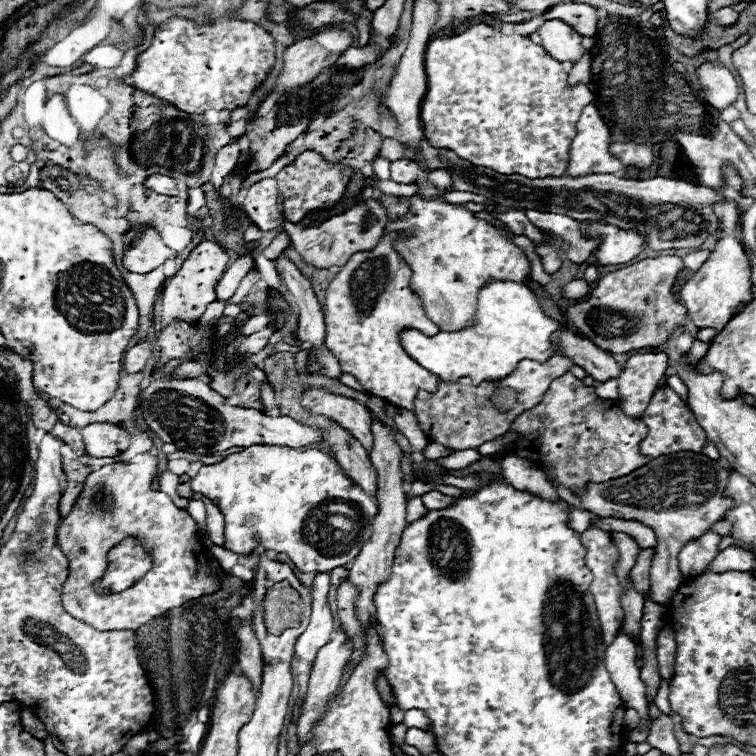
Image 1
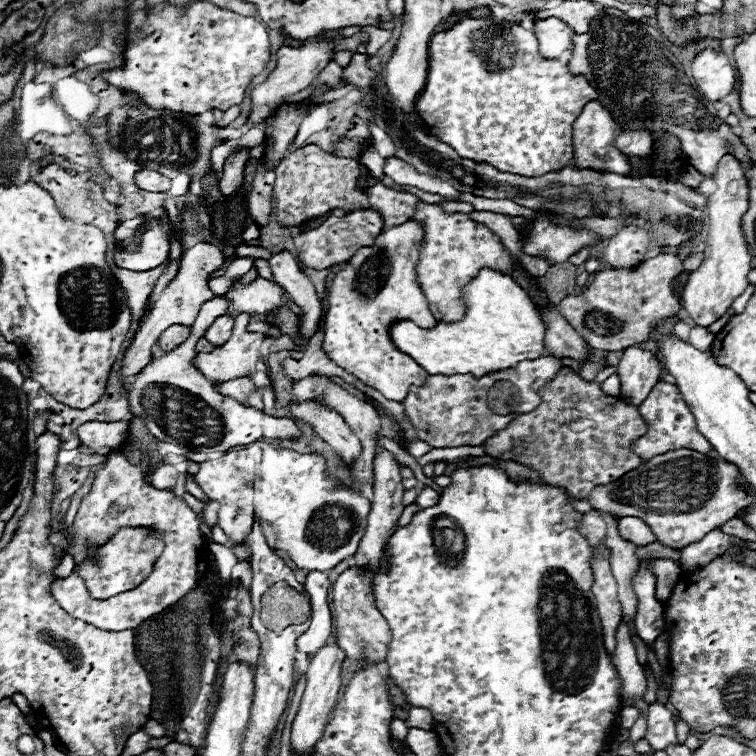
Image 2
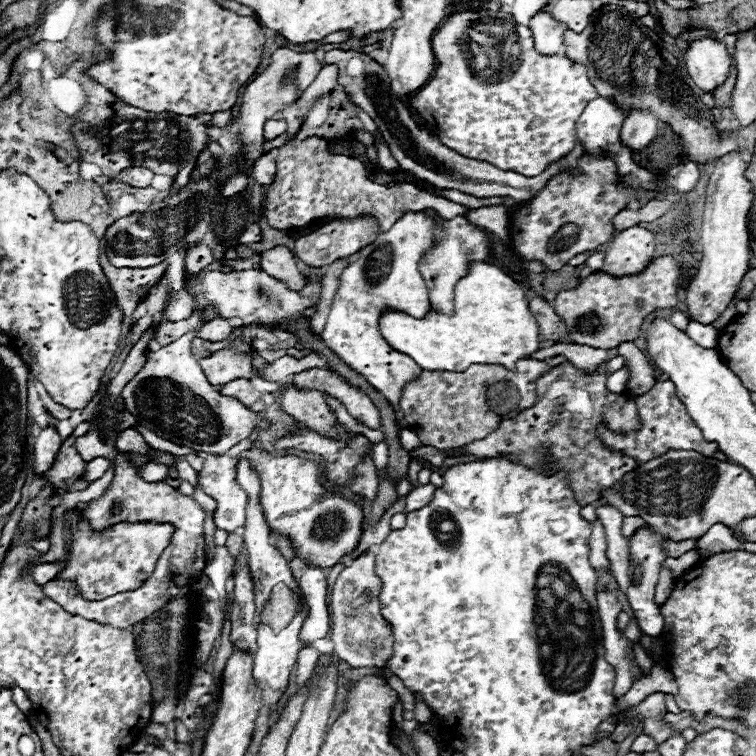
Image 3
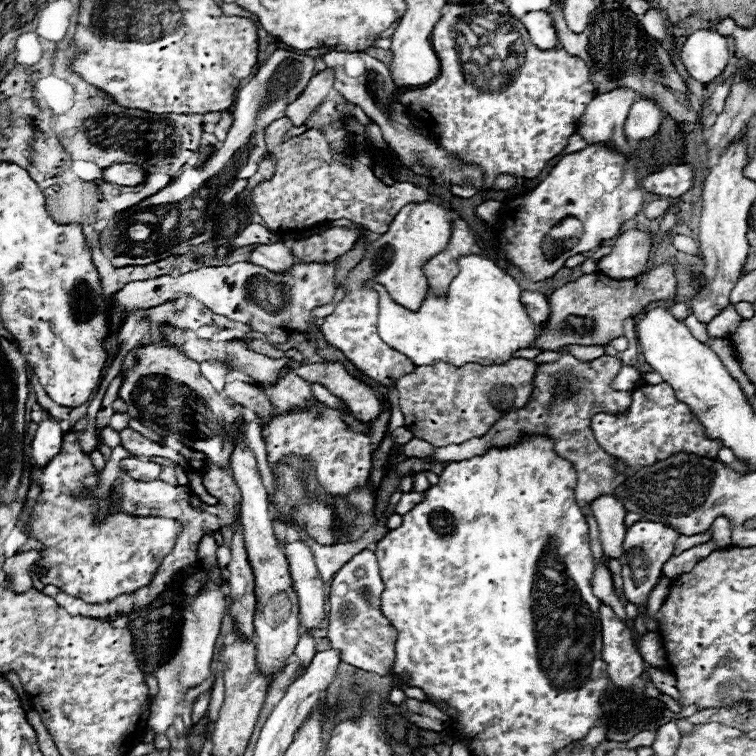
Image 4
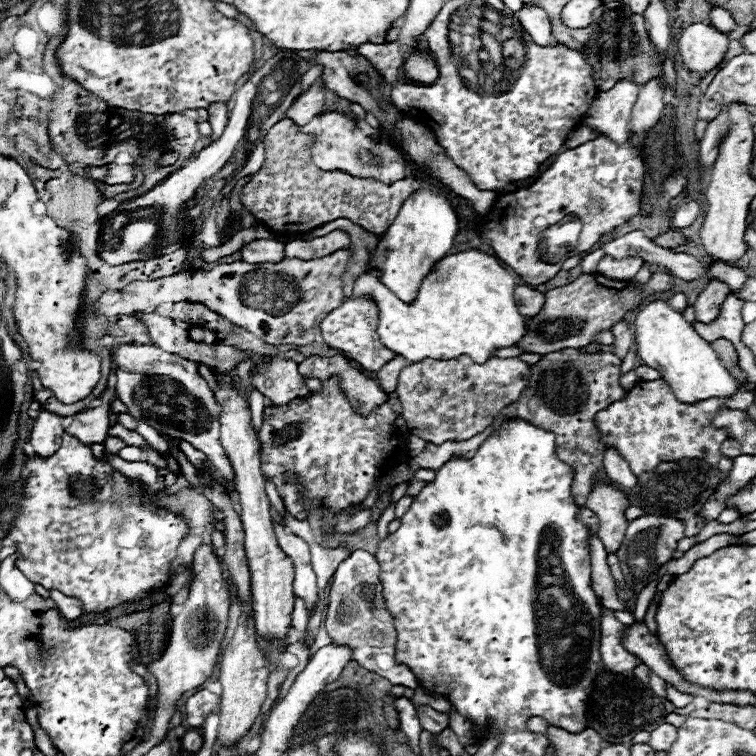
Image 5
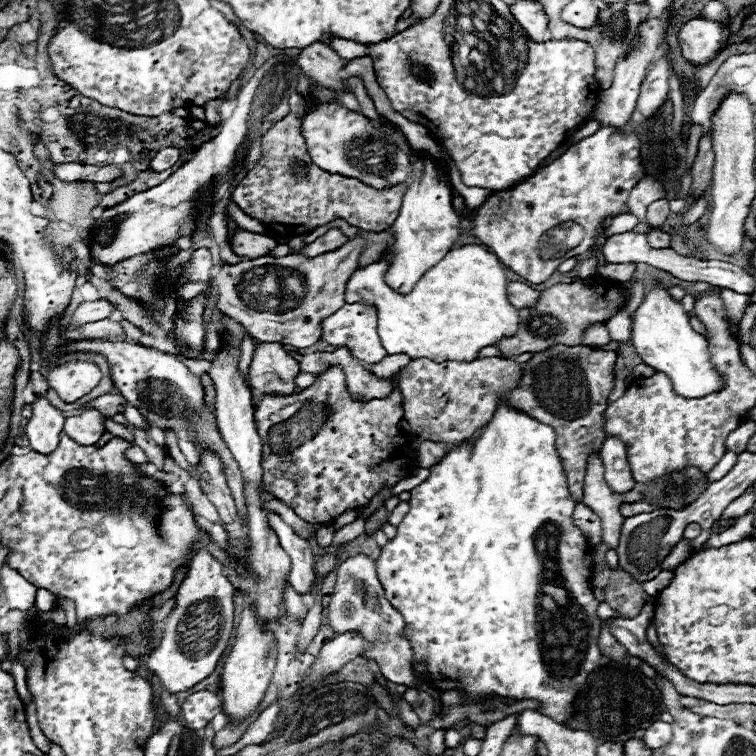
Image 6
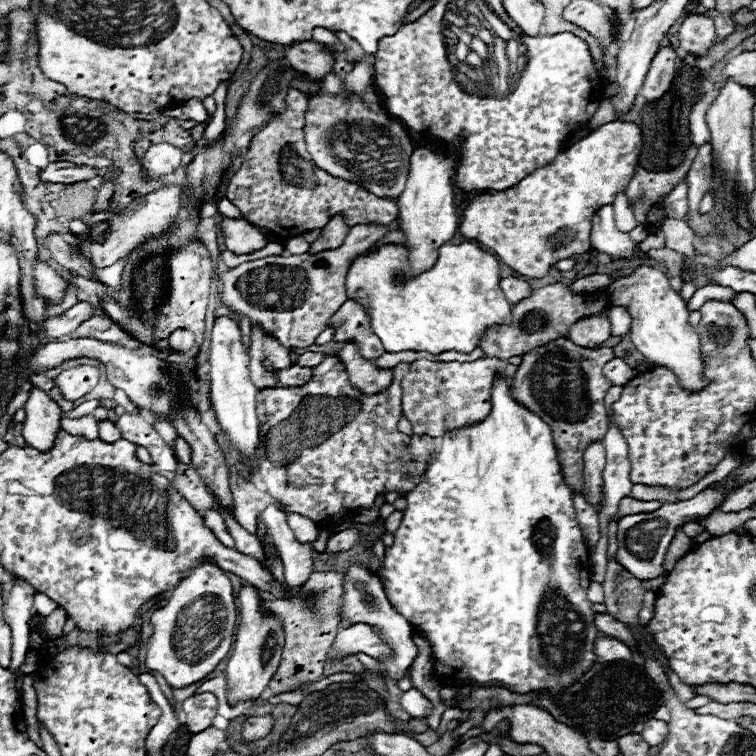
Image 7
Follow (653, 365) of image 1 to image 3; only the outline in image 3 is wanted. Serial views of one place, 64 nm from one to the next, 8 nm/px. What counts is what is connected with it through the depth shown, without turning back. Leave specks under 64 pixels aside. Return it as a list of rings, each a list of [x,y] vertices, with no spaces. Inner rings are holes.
[[[622,342],[622,346],[618,346],[620,354],[626,358],[626,366],[632,368],[632,378],[628,382],[626,392],[630,396],[638,396],[648,392],[654,386],[654,366],[650,364],[650,360],[646,358],[646,354],[642,350],[638,350],[634,346],[634,342]]]

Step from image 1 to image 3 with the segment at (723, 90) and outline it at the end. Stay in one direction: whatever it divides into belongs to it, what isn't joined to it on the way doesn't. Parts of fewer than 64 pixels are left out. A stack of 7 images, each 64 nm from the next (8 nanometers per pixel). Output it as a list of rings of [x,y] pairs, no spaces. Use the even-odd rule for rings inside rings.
[[[708,36],[690,42],[684,52],[684,64],[694,84],[704,92],[712,92],[728,78],[732,58],[724,42],[718,42]]]

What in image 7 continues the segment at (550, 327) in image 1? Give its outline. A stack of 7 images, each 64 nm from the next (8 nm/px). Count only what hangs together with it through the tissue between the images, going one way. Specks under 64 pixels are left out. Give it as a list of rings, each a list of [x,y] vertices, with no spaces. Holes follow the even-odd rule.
[[[476,242],[442,244],[436,264],[420,276],[412,276],[408,254],[402,244],[378,246],[356,256],[346,274],[346,294],[364,306],[386,352],[472,352],[486,326],[512,322],[510,302],[500,288],[500,264]]]

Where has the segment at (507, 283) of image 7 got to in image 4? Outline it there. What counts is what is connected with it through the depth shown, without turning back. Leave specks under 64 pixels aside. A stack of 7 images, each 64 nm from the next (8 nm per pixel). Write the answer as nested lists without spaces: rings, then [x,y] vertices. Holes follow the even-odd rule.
[[[522,290],[522,298],[520,298],[526,314],[536,322],[542,324],[548,318],[550,306],[548,306],[548,298],[540,292],[530,292],[530,290]]]

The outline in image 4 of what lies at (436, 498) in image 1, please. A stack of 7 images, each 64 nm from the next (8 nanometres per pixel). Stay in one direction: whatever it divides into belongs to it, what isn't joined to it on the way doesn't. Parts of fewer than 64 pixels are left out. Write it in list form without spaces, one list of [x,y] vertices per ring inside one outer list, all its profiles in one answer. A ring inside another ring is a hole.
[[[408,492],[408,494],[402,494],[402,498],[400,498],[400,502],[396,504],[396,514],[400,514],[400,516],[404,516],[406,512],[410,512],[420,500],[424,498],[424,494],[422,492]]]

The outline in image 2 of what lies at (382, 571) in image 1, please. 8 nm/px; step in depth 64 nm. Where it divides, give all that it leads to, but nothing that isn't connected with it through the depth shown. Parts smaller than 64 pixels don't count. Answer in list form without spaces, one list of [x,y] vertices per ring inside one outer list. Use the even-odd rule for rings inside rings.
[[[378,446],[378,454],[376,454],[376,460],[374,460],[374,476],[376,476],[376,482],[374,482],[374,498],[372,498],[372,508],[370,508],[370,514],[368,514],[368,526],[366,526],[366,534],[360,542],[360,548],[358,548],[358,554],[354,556],[356,564],[358,566],[364,566],[364,564],[370,564],[372,566],[372,572],[376,574],[378,566],[380,566],[380,556],[382,556],[382,546],[386,544],[386,540],[390,538],[392,534],[392,528],[396,528],[396,520],[400,518],[404,506],[402,506],[402,494],[404,494],[404,488],[400,484],[400,468],[396,464],[396,458],[392,452],[384,450]]]

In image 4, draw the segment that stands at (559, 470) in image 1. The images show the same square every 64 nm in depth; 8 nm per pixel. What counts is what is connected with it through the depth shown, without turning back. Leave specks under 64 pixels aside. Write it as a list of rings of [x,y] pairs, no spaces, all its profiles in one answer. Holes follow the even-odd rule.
[[[560,352],[556,362],[544,362],[538,366],[534,376],[534,390],[530,394],[530,402],[524,408],[516,408],[506,412],[484,436],[466,440],[462,444],[450,444],[444,448],[434,448],[432,458],[424,458],[432,464],[468,460],[472,456],[484,454],[490,446],[508,446],[514,444],[522,432],[530,434],[546,434],[554,440],[554,450],[560,458],[574,464],[578,472],[578,484],[574,488],[576,502],[580,508],[588,506],[596,496],[608,494],[620,482],[620,476],[610,468],[612,456],[600,448],[590,428],[592,416],[598,412],[620,412],[626,410],[632,402],[630,392],[620,392],[612,388],[612,380],[620,372],[622,362],[616,356],[600,356],[590,362],[582,362],[568,352]]]

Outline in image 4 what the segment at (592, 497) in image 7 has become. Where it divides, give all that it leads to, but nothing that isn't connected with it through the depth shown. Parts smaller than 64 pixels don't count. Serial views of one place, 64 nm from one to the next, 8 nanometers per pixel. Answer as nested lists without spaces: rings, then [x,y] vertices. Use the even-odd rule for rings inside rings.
[[[602,494],[594,502],[590,502],[588,508],[592,510],[592,514],[598,520],[604,554],[608,558],[620,558],[622,542],[624,542],[624,534],[626,534],[626,526],[624,526],[626,510],[622,506],[622,500],[614,494]]]

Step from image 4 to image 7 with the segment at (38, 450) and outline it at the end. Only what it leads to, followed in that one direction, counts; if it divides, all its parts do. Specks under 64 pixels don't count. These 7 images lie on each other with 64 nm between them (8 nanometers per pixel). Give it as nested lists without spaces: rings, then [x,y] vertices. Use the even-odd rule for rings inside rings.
[[[34,386],[28,392],[24,412],[24,440],[42,452],[50,450],[54,444],[54,436],[60,430],[60,406],[44,390]]]

